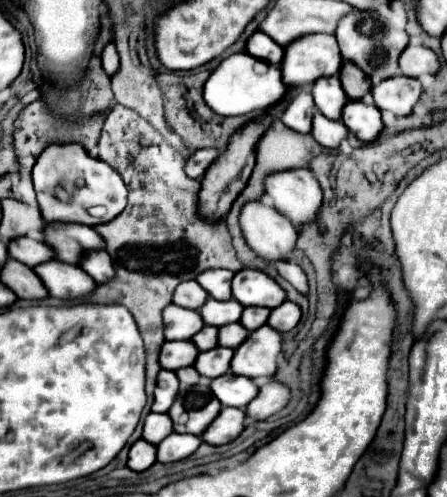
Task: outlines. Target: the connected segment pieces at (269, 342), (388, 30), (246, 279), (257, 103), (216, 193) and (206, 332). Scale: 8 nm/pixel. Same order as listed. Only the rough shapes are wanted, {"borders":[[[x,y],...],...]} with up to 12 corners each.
{"borders":[[[269,325],[235,349],[231,371],[273,377],[283,337]],[[353,11],[335,31],[343,61],[373,85],[399,73],[409,35],[379,11]],[[241,269],[233,297],[275,309],[285,291],[263,271]],[[227,57],[203,87],[219,115],[269,111],[287,95],[277,65]],[[271,113],[235,133],[201,181],[199,211],[219,219],[247,185]],[[205,327],[193,337],[199,351],[219,343],[219,329]]]}

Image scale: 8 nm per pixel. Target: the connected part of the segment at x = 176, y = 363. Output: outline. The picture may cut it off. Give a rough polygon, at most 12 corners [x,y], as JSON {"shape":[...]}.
{"shape":[[165,341],[159,363],[175,371],[193,365],[191,341]]}

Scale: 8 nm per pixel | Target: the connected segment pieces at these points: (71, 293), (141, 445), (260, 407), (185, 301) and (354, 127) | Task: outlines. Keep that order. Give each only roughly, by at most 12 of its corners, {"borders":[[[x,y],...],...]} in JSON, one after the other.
{"borders":[[[47,261],[35,267],[51,297],[75,301],[95,281],[77,265]],[[145,439],[133,443],[127,467],[145,471],[157,461],[157,447]],[[271,379],[245,407],[247,423],[279,413],[289,387]],[[183,281],[173,295],[179,307],[199,311],[207,291],[197,281]],[[349,101],[341,121],[363,143],[383,131],[381,111]]]}

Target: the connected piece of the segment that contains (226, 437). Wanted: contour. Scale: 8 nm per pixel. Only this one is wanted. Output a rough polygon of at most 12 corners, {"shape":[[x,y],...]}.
{"shape":[[223,407],[203,433],[225,445],[245,429],[243,409]]}

